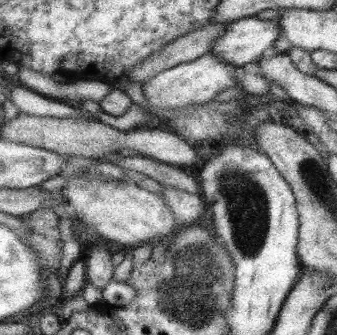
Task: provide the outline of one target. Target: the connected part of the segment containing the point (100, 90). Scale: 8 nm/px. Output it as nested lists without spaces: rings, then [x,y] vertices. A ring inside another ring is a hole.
[[[20,67],[17,78],[20,78],[21,84],[38,92],[42,95],[50,96],[52,99],[60,99],[71,105],[82,105],[85,101],[102,101],[110,91],[114,89],[113,85],[106,81],[70,81],[67,84],[55,81],[53,78],[43,75],[37,77],[34,69]]]

